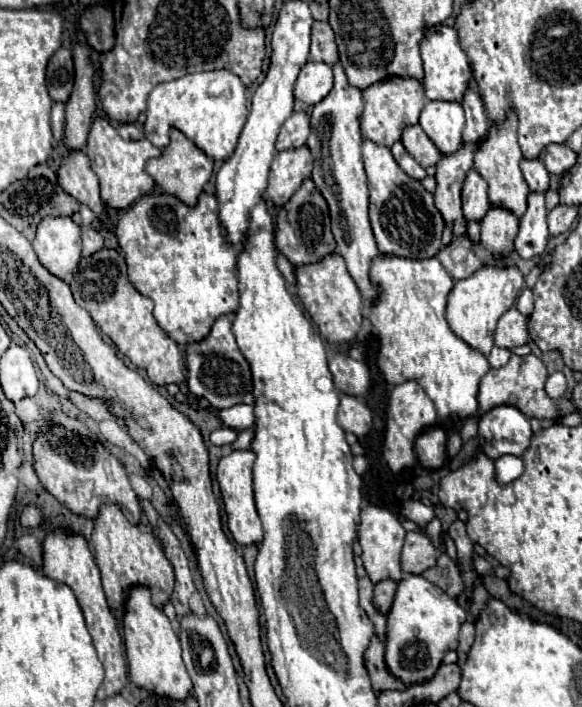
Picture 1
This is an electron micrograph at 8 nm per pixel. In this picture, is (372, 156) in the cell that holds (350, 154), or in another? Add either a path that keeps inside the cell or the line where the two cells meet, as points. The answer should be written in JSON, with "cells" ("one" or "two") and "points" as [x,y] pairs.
{"cells":"two","points":[[363,138],[361,144],[361,156],[368,182],[368,215],[370,218],[370,225],[372,226],[372,233],[374,234],[374,236]]}

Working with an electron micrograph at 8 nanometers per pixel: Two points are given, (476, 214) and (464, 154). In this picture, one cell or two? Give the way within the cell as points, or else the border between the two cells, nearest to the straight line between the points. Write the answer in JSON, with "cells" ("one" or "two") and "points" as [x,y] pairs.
{"cells":"two","points":[[467,221],[462,211],[461,192],[464,181],[466,180],[466,175],[468,175],[468,173],[473,168]]}

